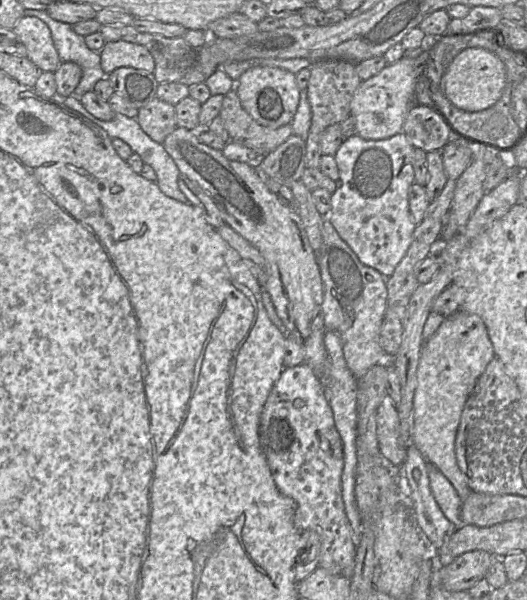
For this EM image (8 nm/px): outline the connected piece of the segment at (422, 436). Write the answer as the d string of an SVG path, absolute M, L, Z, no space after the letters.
M459 309L446 317L437 331L423 342L417 368L417 385L413 398L413 428L411 440L423 457L451 482L461 500L470 494L464 474L455 454L455 439L464 405L474 389L477 379L495 356L493 345L483 320L475 314Z

